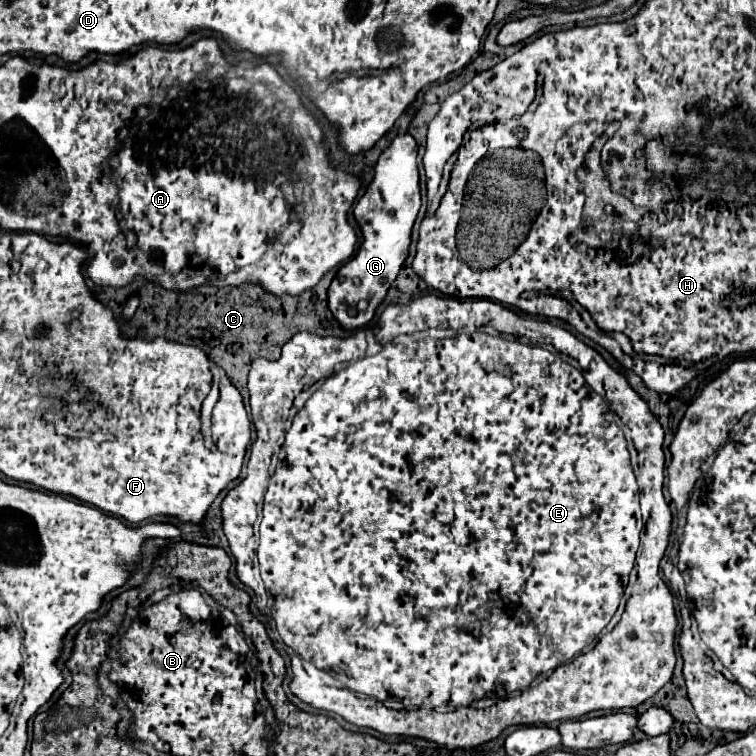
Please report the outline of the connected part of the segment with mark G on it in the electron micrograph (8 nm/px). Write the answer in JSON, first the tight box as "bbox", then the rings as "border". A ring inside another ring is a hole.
{"bbox":[328,136,421,326],"border":[[[397,136],[379,156],[375,174],[365,194],[357,200],[353,216],[361,228],[361,244],[357,254],[345,262],[337,280],[333,280],[328,291],[328,306],[342,326],[365,326],[372,320],[375,308],[385,298],[393,280],[397,278],[409,250],[411,228],[421,208],[419,174],[417,174],[417,144],[413,136]],[[341,278],[345,280],[341,280]],[[352,307],[355,312],[349,312]]]}

